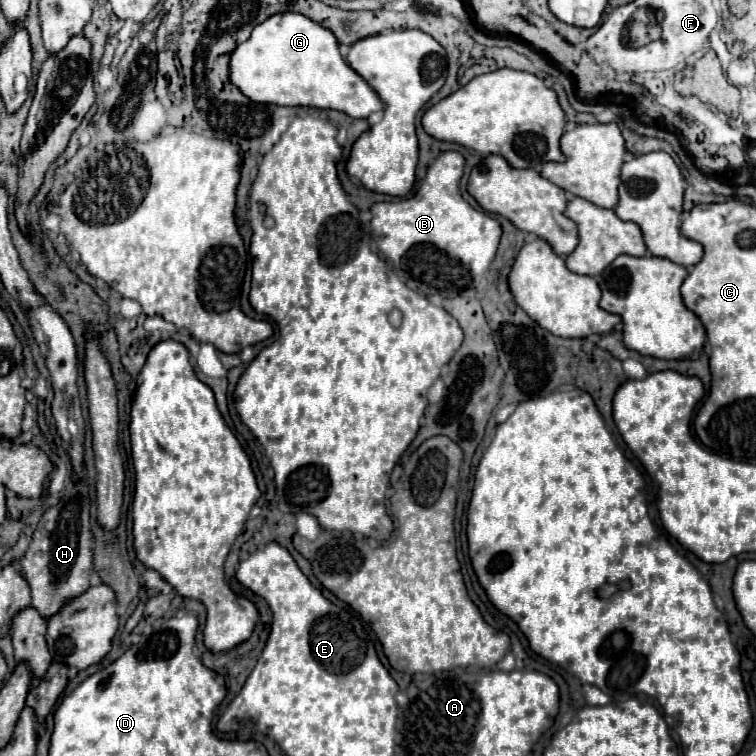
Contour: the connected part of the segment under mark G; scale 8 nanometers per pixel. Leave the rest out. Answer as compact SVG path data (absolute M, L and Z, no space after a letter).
M274 14L262 24L258 24L250 38L236 46L230 54L230 82L252 102L258 104L276 104L276 106L312 106L322 110L338 110L348 114L350 118L368 118L370 114L384 108L378 94L346 64L346 60L338 52L336 36L314 24L310 18L302 14Z

